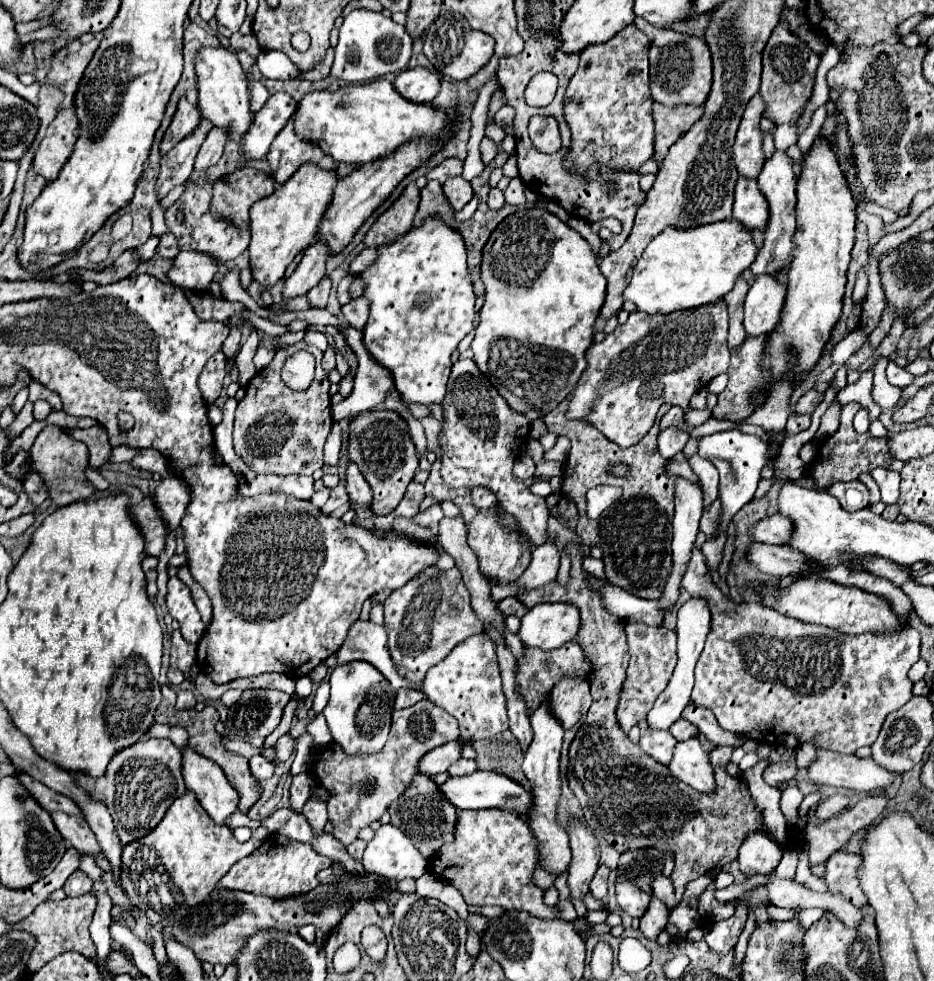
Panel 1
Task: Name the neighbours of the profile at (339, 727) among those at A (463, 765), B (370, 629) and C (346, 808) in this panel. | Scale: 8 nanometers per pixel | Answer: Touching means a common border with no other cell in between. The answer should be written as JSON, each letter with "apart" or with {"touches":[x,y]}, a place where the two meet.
{"A":"apart","B":{"touches":[372,666]},"C":{"touches":[367,752]}}

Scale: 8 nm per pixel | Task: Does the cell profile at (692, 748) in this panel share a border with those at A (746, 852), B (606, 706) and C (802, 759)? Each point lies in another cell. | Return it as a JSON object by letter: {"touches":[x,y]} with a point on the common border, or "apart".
{"A":"apart","B":{"touches":[693,787]},"C":"apart"}

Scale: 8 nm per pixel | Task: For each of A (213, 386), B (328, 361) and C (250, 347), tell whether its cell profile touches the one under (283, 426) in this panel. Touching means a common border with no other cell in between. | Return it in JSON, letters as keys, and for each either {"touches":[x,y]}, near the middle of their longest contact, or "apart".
{"A":"apart","B":{"touches":[321,365]},"C":{"touches":[251,379]}}

